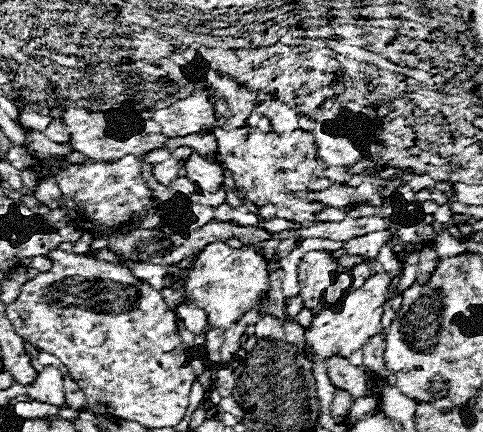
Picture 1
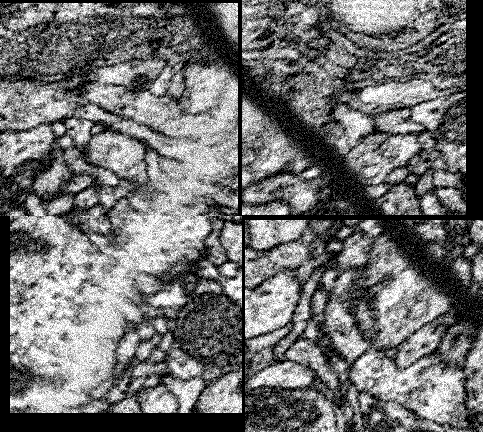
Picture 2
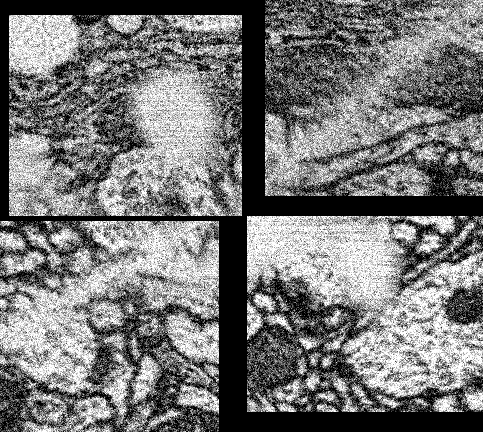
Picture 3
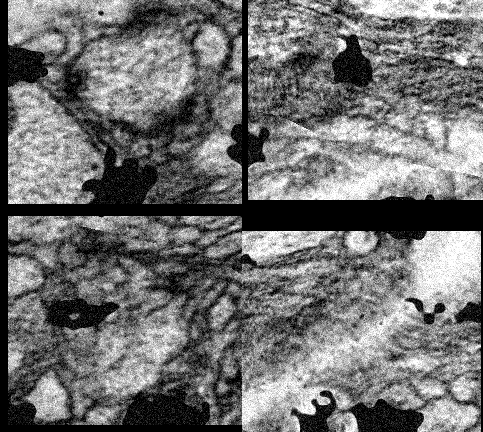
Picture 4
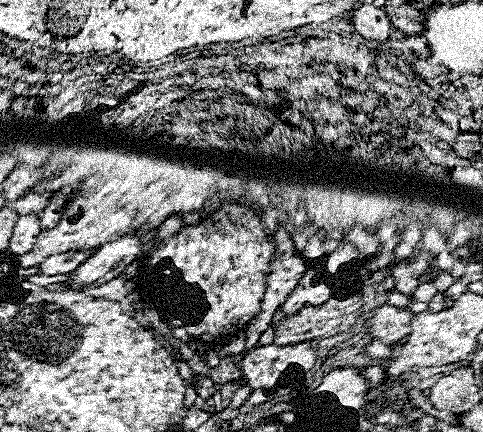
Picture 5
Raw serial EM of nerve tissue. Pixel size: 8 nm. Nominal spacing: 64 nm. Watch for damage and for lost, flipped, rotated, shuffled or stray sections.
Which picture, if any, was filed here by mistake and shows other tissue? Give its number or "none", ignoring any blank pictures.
none

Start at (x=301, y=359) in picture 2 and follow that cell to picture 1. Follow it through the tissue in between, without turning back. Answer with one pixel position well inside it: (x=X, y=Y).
(x=342, y=376)

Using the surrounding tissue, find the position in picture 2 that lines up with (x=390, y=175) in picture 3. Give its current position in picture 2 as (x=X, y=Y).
(x=108, y=144)

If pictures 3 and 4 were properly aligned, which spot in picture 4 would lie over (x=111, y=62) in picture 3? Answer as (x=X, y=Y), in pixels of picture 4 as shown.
(x=371, y=283)

